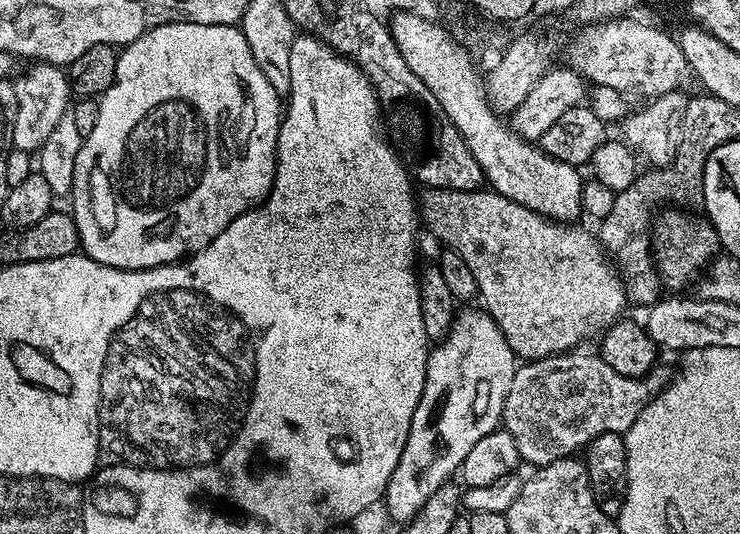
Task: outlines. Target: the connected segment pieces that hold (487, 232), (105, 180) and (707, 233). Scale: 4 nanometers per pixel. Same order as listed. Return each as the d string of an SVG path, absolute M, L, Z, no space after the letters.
M428 188L425 196L422 196L422 224L429 228L438 239L444 243L443 247L449 252L462 254L462 262L470 266L470 274L474 274L474 282L478 293L479 303L483 311L490 313L494 322L502 330L510 350L521 361L541 360L547 356L560 356L563 352L570 352L581 347L583 340L599 337L608 331L617 320L625 315L624 304L626 305L626 293L624 281L617 269L614 267L609 253L605 252L600 245L599 239L592 236L584 228L575 228L577 225L572 222L561 222L559 220L548 220L542 214L498 194L495 190L477 190L474 192L463 192L462 190L446 190L445 188Z
M163 24L154 30L150 30L146 34L142 34L142 38L138 38L130 45L127 45L117 55L116 58L116 80L110 86L110 90L106 90L104 95L98 100L100 109L98 110L98 123L95 124L94 130L90 130L90 134L84 137L84 144L78 150L78 158L74 162L74 182L70 193L70 211L74 222L78 226L78 234L80 235L80 247L83 255L89 256L94 262L98 262L102 266L110 266L111 268L121 268L122 270L146 270L147 268L157 268L163 264L175 264L181 260L188 259L194 253L202 251L207 244L212 244L214 238L218 238L218 234L222 234L222 230L226 230L226 226L230 226L230 222L234 222L234 218L238 218L243 212L247 212L249 208L255 208L258 204L263 204L264 200L272 191L272 183L276 177L276 143L278 142L278 134L280 133L280 121L282 119L282 98L278 95L270 82L266 80L266 75L262 74L262 70L258 68L254 56L251 53L250 46L239 27L223 24L222 26L198 26L197 24Z
M674 212L657 215L651 228L652 259L656 261L656 271L660 273L660 282L665 289L680 290L692 279L695 281L712 263L721 251L720 239L712 223L703 215L686 216Z

